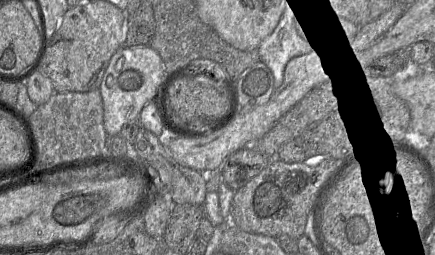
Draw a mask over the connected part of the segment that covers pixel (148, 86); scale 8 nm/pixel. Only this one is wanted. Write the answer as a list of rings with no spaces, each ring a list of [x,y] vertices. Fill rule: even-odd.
[[[124,45],[112,56],[99,86],[104,129],[108,136],[119,135],[129,122],[138,122],[141,110],[159,91],[167,74],[161,56],[149,45]]]

